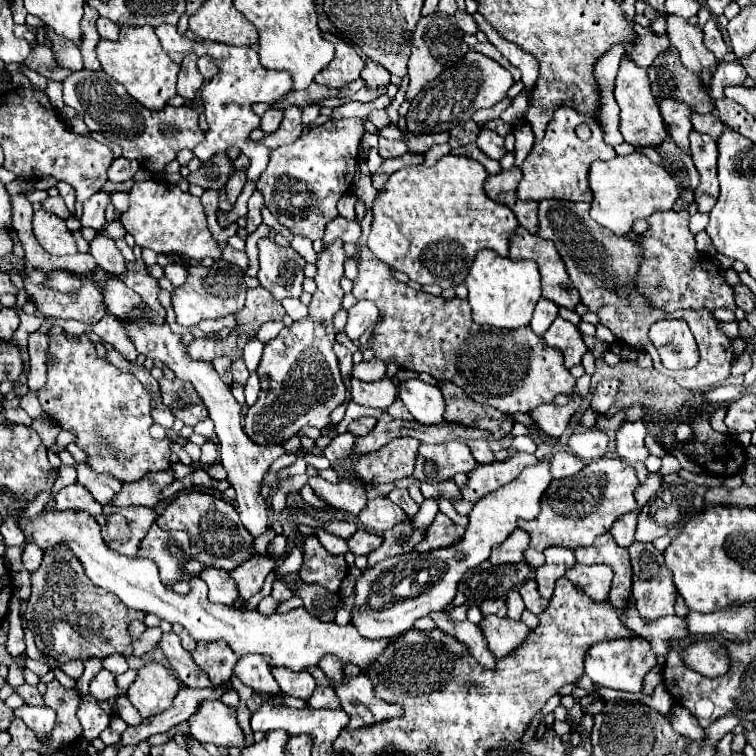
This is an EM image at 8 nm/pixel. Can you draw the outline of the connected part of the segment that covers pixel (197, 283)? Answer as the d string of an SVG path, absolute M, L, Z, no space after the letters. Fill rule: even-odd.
M225 260L213 262L213 266L203 264L185 264L187 280L185 284L173 288L173 308L177 314L177 322L181 326L197 326L201 320L217 320L227 314L237 314L245 304L247 284L243 278L243 270Z

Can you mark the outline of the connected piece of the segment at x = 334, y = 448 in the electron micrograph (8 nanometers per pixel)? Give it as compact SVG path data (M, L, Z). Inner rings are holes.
M343 432L343 434L337 434L337 436L333 436L333 440L331 440L331 444L327 446L324 450L318 449L316 446L311 448L311 450L303 450L301 446L294 453L298 456L303 453L322 455L325 454L329 460L331 460L331 466L333 468L337 468L337 458L345 458L345 456L349 456L351 454L351 450L353 450L353 446L355 446L355 436L351 436L349 432Z

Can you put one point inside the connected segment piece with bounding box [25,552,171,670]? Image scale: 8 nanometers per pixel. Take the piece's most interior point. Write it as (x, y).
(72, 620)

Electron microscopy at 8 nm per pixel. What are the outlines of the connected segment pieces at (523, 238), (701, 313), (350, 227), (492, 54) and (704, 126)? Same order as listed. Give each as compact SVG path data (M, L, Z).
M519 228L511 238L509 258L537 262L543 282L543 296L547 300L569 310L575 310L575 306L581 302L579 292L575 286L571 286L571 280L563 268L563 260L551 240L543 240L535 234L529 234L525 228Z
M677 310L677 318L681 318L689 324L697 346L699 349L699 364L691 369L682 369L672 371L671 376L675 378L681 388L689 388L689 390L701 390L701 388L717 388L731 370L731 362L733 362L733 340L729 336L725 336L723 332L719 332L719 320L713 316L711 310Z
M337 216L335 220L331 220L331 224L327 224L325 236L323 236L323 244L325 244L325 248L331 242L335 242L335 240L357 244L359 238L361 238L361 226L359 226L359 222L357 220L345 220L345 218Z
M485 42L485 44L477 44L473 50L477 50L477 52L481 52L481 54L485 54L485 56L489 56L489 58L493 58L493 60L497 60L503 68L507 68L511 74L513 74L513 80L515 82L519 82L521 80L521 72L509 62L509 60L505 60L501 54L499 54L499 50L491 44L491 42Z
M693 114L691 116L691 122L693 122L693 128L697 132L703 132L703 134L709 134L713 136L715 140L721 136L721 132L725 130L725 124L715 116L715 114Z

